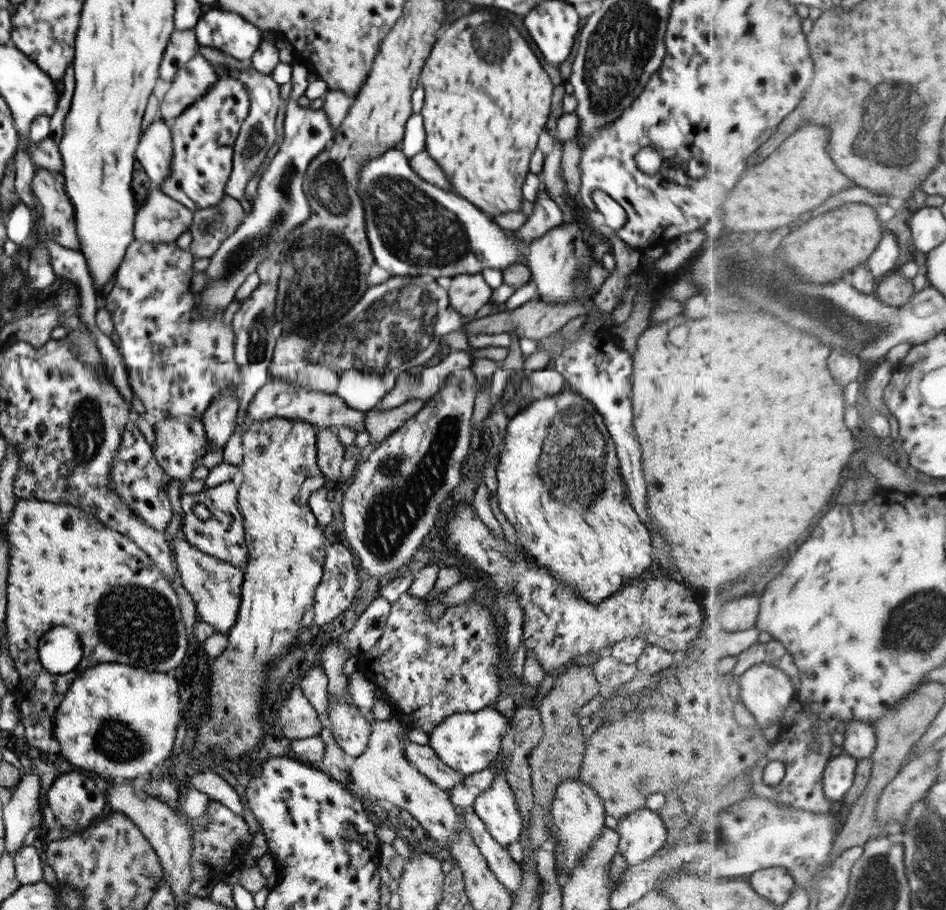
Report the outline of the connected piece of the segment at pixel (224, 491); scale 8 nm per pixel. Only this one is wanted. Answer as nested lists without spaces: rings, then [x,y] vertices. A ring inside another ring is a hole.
[[[231,481],[222,482],[216,487],[205,488],[203,491],[193,494],[184,494],[180,491],[179,502],[185,514],[179,533],[183,534],[185,541],[205,554],[235,567],[245,568],[247,565],[247,548],[243,538],[241,514],[237,512],[237,488],[234,484]],[[195,504],[203,504],[209,510],[207,519],[201,520],[193,514],[191,506],[195,506]]]

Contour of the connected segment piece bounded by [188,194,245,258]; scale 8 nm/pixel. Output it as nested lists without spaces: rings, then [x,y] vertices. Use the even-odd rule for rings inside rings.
[[[227,194],[219,204],[195,211],[188,228],[191,235],[189,250],[193,258],[209,258],[223,240],[236,232],[235,228],[244,216],[238,200]]]

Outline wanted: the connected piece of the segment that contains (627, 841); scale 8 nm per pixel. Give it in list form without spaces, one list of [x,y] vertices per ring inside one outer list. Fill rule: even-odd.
[[[643,807],[618,820],[617,850],[628,866],[636,866],[661,848],[666,830],[659,814]]]

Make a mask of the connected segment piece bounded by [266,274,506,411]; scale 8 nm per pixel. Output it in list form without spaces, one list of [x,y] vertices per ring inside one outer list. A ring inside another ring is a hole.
[[[392,275],[384,283],[367,288],[355,308],[349,308],[341,320],[325,326],[314,338],[301,338],[297,334],[283,331],[276,338],[271,360],[267,364],[268,379],[279,378],[282,382],[309,386],[309,389],[339,396],[345,404],[358,411],[366,411],[378,404],[385,390],[390,387],[399,371],[411,366],[419,366],[429,359],[437,350],[443,334],[460,330],[467,322],[505,311],[503,303],[494,305],[485,303],[475,314],[463,317],[451,307],[446,291],[431,278],[422,275]]]

